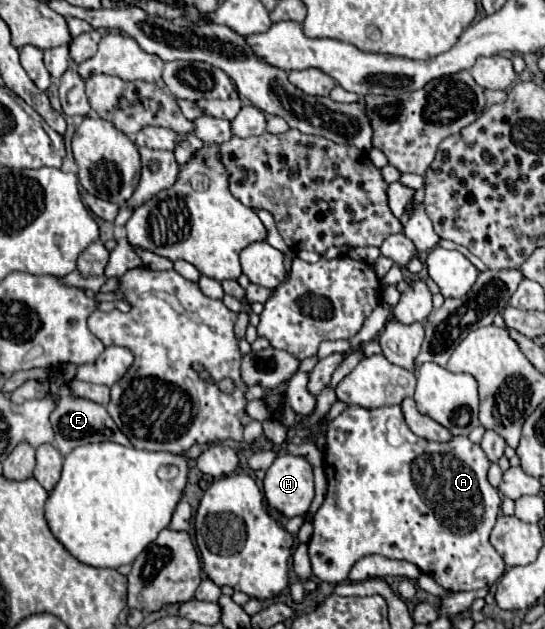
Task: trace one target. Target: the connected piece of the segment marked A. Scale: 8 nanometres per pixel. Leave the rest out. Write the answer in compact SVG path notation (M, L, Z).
M351 406L329 422L323 462L329 488L323 506L313 516L313 536L309 540L309 560L319 580L345 582L351 566L369 554L409 560L451 592L479 590L495 584L505 572L501 556L489 542L501 508L499 490L487 482L491 460L467 436L455 436L445 444L429 442L411 432L401 406L375 410Z

